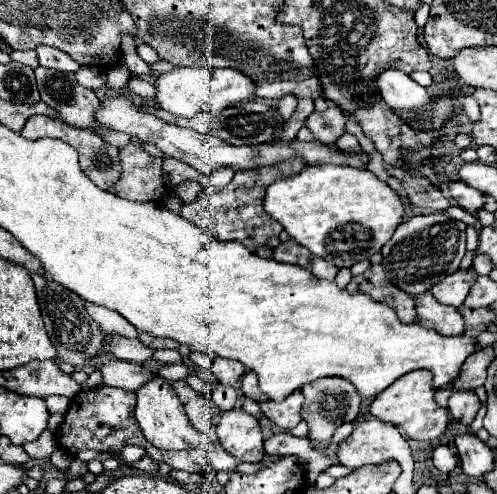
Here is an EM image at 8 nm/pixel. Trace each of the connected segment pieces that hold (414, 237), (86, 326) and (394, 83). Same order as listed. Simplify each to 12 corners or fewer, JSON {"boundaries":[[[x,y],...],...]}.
{"boundaries":[[[402,222],[382,248],[392,284],[416,296],[456,272],[466,224]],[[30,274],[58,360],[82,366],[104,336],[80,296]],[[394,68],[376,88],[392,110],[420,112],[432,102],[426,88]]]}

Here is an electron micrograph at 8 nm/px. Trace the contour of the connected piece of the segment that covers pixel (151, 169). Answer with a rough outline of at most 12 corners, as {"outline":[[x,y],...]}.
{"outline":[[130,142],[114,194],[136,202],[162,198],[162,158]]}

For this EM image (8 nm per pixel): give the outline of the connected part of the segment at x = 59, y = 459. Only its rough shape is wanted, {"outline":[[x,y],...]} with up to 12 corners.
{"outline":[[54,450],[50,464],[62,472],[70,466],[70,456]]}

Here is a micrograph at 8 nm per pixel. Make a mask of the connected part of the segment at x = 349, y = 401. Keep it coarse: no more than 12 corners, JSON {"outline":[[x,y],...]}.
{"outline":[[348,380],[302,388],[310,440],[328,442],[356,420],[360,394]]}

